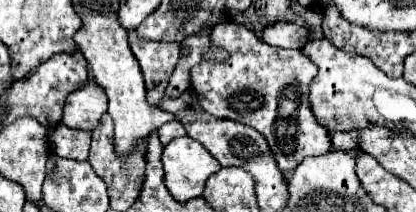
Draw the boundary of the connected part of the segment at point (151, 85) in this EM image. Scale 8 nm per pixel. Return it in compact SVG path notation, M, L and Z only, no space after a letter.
M135 35L131 37L131 51L137 57L145 87L147 87L147 101L157 105L169 85L169 77L173 67L179 61L179 43L157 43L157 41L139 41Z

